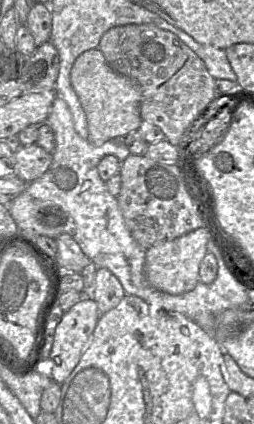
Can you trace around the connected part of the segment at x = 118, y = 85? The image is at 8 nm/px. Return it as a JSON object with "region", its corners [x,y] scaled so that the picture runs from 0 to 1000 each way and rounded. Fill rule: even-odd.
{"region":[[[386,113],[343,118],[299,137],[276,191],[339,271],[350,337],[394,344],[429,328],[492,323],[543,307],[559,288],[551,205],[520,186],[437,163]]]}

